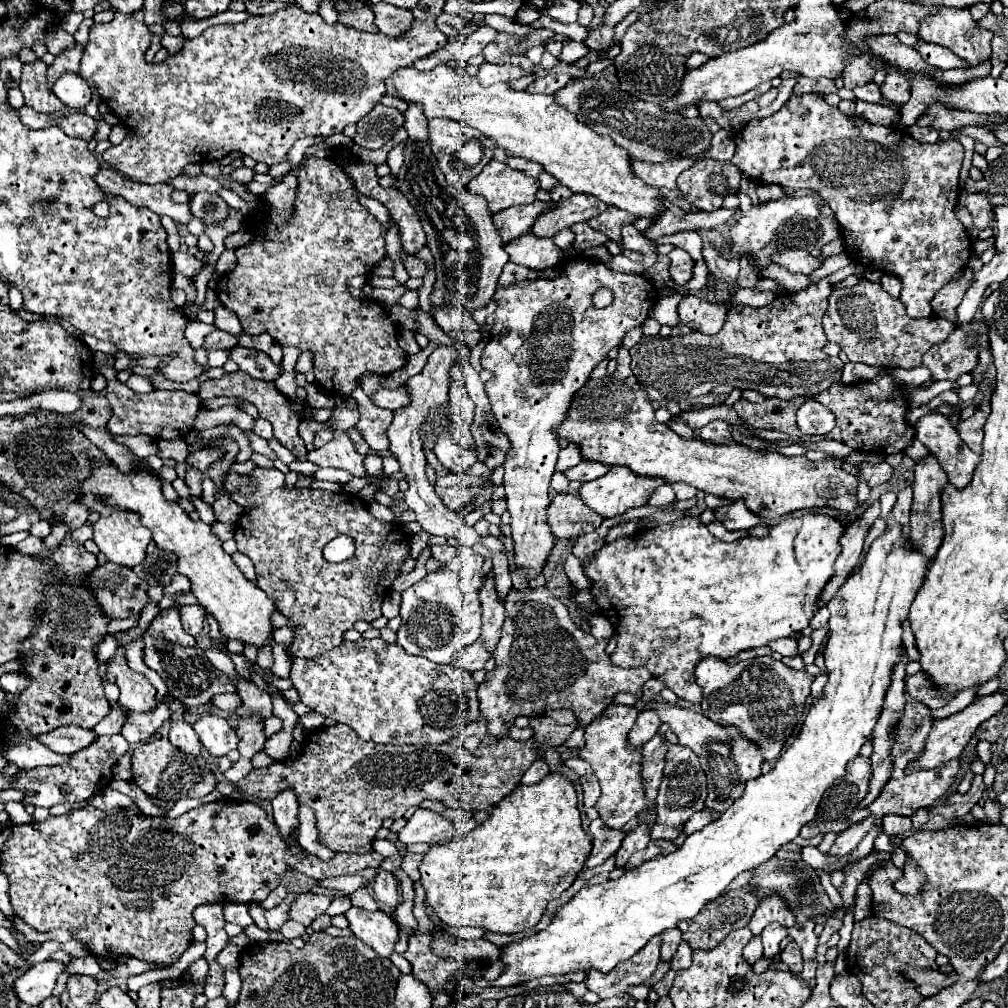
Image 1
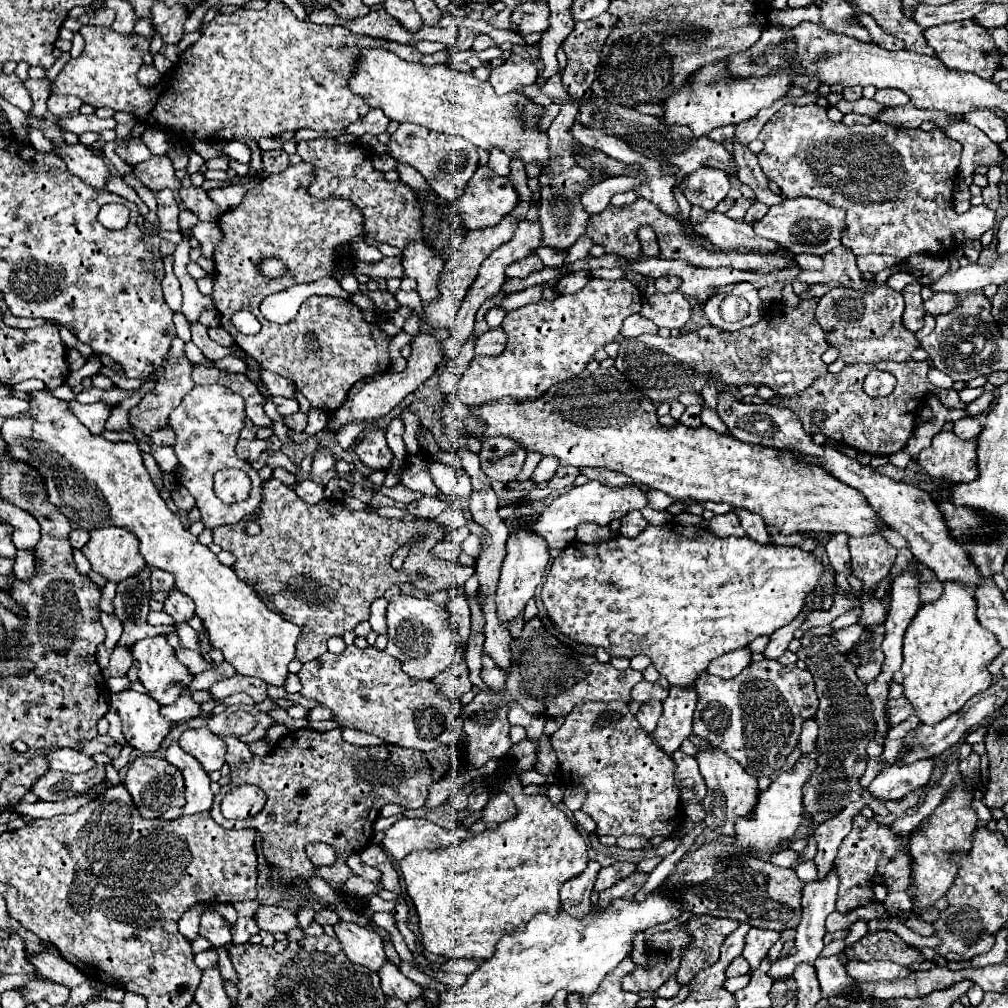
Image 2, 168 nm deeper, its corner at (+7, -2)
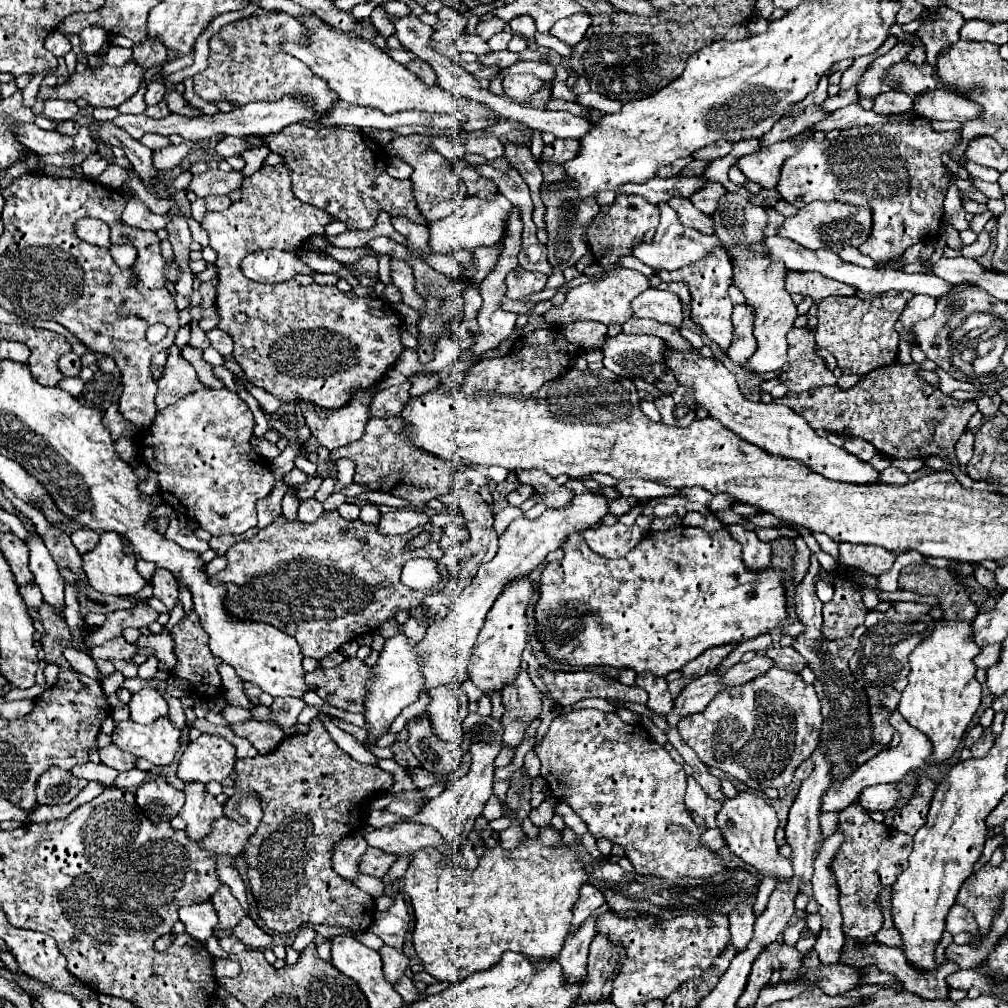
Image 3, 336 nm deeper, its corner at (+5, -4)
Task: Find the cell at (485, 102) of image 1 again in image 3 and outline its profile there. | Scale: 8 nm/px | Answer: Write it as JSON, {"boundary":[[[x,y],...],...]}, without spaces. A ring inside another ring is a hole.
{"boundary":[[[317,16],[299,18],[299,22],[309,32],[307,46],[299,46],[295,42],[283,42],[283,52],[299,58],[303,64],[315,72],[315,76],[323,78],[327,86],[339,96],[339,100],[359,106],[371,106],[385,114],[403,112],[403,110],[425,110],[425,112],[445,112],[451,114],[453,110],[463,112],[467,116],[467,122],[461,126],[465,132],[483,132],[489,126],[497,124],[495,114],[477,102],[471,102],[467,98],[453,98],[447,90],[437,86],[425,86],[413,72],[409,72],[405,66],[395,62],[389,54],[383,50],[371,46],[369,42],[363,42],[359,38],[353,38],[349,32],[343,32],[339,28],[323,24]]]}

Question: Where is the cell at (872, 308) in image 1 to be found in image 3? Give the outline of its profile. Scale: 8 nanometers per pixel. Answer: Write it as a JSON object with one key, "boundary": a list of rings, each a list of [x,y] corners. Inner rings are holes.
{"boundary":[[[827,296],[817,308],[817,332],[815,342],[819,348],[827,348],[839,362],[845,374],[869,374],[881,366],[897,362],[899,334],[893,324],[907,304],[905,296],[883,298],[859,298],[859,296]]]}

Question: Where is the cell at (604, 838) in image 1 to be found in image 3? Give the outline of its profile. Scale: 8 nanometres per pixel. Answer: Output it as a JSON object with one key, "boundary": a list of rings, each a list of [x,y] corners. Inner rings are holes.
{"boundary":[[[593,916],[581,924],[577,934],[567,936],[563,950],[559,954],[559,964],[563,968],[563,980],[567,980],[567,984],[581,984],[585,980],[587,954],[589,954],[589,944],[593,936],[595,936]]]}

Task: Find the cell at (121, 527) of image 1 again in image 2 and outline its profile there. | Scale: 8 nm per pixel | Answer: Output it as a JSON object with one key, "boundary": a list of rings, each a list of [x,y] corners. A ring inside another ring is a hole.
{"boundary":[[[91,530],[91,538],[81,548],[81,552],[89,558],[93,570],[113,582],[121,582],[145,568],[145,560],[139,554],[139,542],[135,534],[129,534],[129,530]]]}

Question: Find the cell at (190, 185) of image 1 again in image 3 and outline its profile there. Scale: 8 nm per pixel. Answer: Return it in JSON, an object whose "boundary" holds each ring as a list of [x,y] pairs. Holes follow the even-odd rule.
{"boundary":[[[207,196],[207,198],[205,198],[205,202],[207,202],[207,210],[209,210],[209,212],[225,210],[225,208],[229,208],[229,206],[231,206],[229,196]]]}

